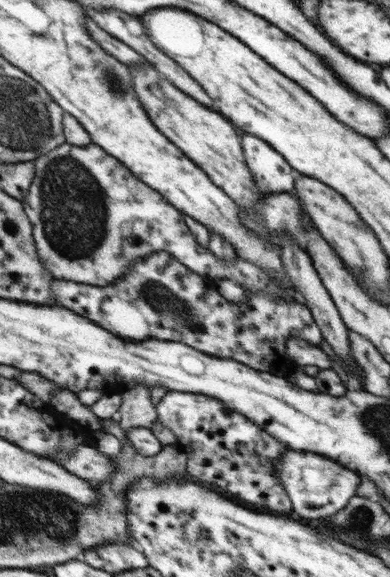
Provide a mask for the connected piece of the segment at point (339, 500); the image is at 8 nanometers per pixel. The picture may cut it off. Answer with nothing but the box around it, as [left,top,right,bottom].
[276,450,360,518]

